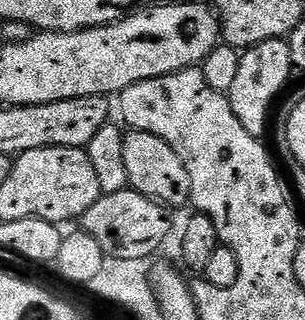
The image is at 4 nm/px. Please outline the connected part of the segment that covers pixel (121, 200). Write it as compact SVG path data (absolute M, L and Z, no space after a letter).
M127 188L114 193L102 193L101 198L79 218L80 228L103 247L106 257L115 259L147 259L169 237L169 217L166 206L147 195Z

